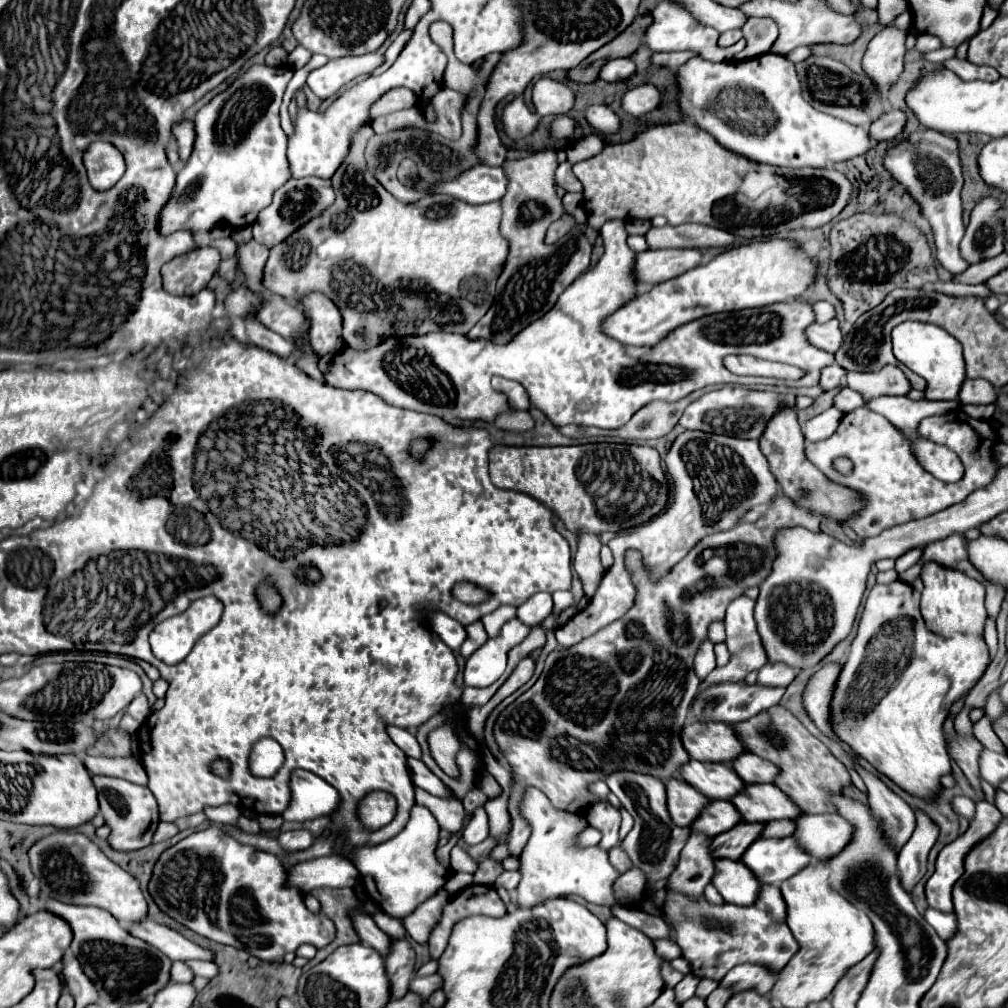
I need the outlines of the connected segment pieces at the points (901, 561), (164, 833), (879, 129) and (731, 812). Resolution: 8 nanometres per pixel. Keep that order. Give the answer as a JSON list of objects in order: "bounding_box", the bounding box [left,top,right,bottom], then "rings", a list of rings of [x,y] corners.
[{"bounding_box":[895,548,922,574],"rings":[[[915,548],[906,552],[895,561],[895,570],[899,574],[906,571],[920,560],[922,552],[922,549],[919,548]]]},{"bounding_box":[153,821,179,841],"rings":[[[161,821],[161,823],[157,825],[155,833],[153,833],[153,841],[165,841],[165,839],[177,835],[177,831],[179,831],[179,829],[175,827],[175,823],[165,823],[165,821]]]},{"bounding_box":[869,109,905,141],"rings":[[[891,109],[885,115],[881,115],[877,121],[871,123],[869,137],[873,141],[889,141],[897,133],[901,133],[903,125],[905,125],[905,113],[897,111],[897,109]]]},{"bounding_box":[689,801,739,837],"rings":[[[711,801],[703,807],[699,817],[689,825],[689,831],[713,837],[723,831],[729,831],[737,823],[739,815],[731,801]]]}]

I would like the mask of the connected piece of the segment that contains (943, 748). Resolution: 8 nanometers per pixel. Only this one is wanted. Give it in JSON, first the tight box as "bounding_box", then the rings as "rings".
{"bounding_box":[833,579,991,797],"rings":[[[901,579],[871,589],[857,635],[851,643],[851,653],[841,669],[837,697],[833,697],[833,725],[837,735],[881,775],[893,779],[913,795],[931,797],[939,789],[939,777],[951,773],[947,741],[943,735],[943,723],[949,709],[975,687],[991,659],[983,635],[967,633],[957,641],[949,641],[933,633],[921,615],[919,597],[921,593]]]}

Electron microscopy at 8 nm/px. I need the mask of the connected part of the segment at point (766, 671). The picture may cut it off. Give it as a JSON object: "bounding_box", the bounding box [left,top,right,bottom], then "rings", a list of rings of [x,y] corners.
{"bounding_box":[757,661,797,687],"rings":[[[767,661],[761,669],[759,669],[759,677],[757,683],[759,685],[769,685],[769,687],[787,687],[793,679],[795,679],[797,671],[785,663],[771,663]]]}

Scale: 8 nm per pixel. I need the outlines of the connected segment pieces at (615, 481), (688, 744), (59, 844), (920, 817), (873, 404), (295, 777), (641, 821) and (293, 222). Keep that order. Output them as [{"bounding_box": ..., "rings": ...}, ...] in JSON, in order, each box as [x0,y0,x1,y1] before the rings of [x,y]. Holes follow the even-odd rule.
[{"bounding_box":[489,443,667,595],"rings":[[[593,443],[593,445],[573,445],[573,447],[507,447],[495,445],[489,451],[489,473],[491,483],[499,489],[513,489],[519,493],[527,493],[533,499],[547,505],[555,511],[565,527],[577,535],[577,553],[573,559],[573,567],[583,581],[585,595],[593,595],[601,575],[605,573],[600,560],[601,541],[599,535],[603,531],[621,531],[627,527],[635,527],[645,523],[649,517],[657,515],[667,503],[667,481],[661,469],[659,453],[653,447],[637,447],[637,445],[617,445],[617,443]]]},{"bounding_box":[681,723,745,763],"rings":[[[693,723],[681,731],[681,741],[691,759],[731,763],[745,749],[737,743],[731,725],[725,723]]]},{"bounding_box":[29,831,147,925],"rings":[[[57,831],[45,839],[39,839],[29,849],[29,859],[33,873],[41,883],[41,897],[45,899],[51,897],[61,903],[95,905],[115,915],[115,919],[123,925],[133,925],[147,917],[147,901],[137,879],[105,857],[103,851],[83,833]]]},{"bounding_box":[897,811,939,891],"rings":[[[915,811],[915,817],[917,817],[917,827],[911,839],[901,847],[897,857],[901,885],[905,887],[905,891],[911,891],[915,883],[925,875],[927,855],[935,845],[939,833],[935,821],[925,811]]]},{"bounding_box":[869,397,959,435],"rings":[[[877,397],[869,401],[869,409],[889,419],[895,427],[901,427],[907,435],[915,435],[917,423],[929,415],[943,415],[957,409],[959,401],[911,401],[907,397]]]},{"bounding_box":[281,769,337,821],"rings":[[[295,769],[291,773],[291,801],[281,813],[283,821],[309,821],[323,815],[331,815],[331,807],[337,807],[337,791],[311,771]]]},{"bounding_box":[605,769,689,883],"rings":[[[629,769],[613,771],[611,775],[607,775],[605,783],[617,795],[621,805],[635,819],[633,829],[621,841],[621,849],[629,855],[633,867],[637,867],[645,873],[649,883],[665,879],[673,871],[673,867],[677,865],[681,847],[685,845],[685,841],[689,837],[689,831],[685,827],[675,827],[669,819],[667,805],[665,805],[665,783],[661,783],[659,777],[629,771]]]},{"bounding_box":[253,177,335,249],"rings":[[[319,177],[289,179],[281,189],[275,191],[271,205],[259,213],[257,221],[253,223],[253,237],[257,243],[263,243],[271,249],[271,247],[283,243],[287,237],[291,237],[297,229],[307,225],[311,219],[321,215],[333,201],[335,201],[335,193],[333,193],[333,185],[329,179],[319,179]],[[305,191],[311,191],[311,199],[303,199],[301,193],[305,193]]]}]

